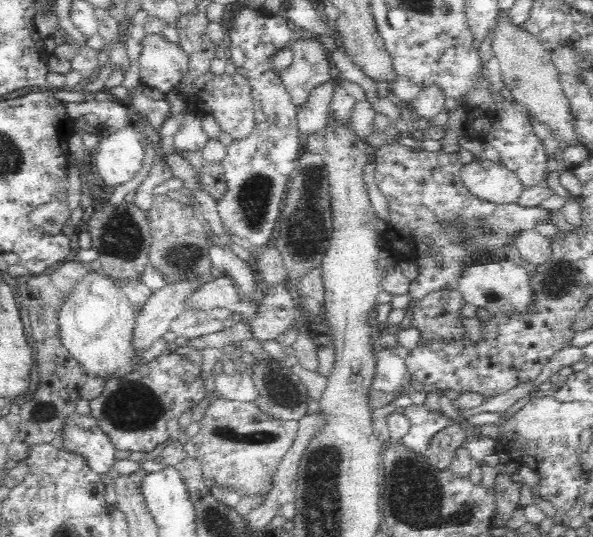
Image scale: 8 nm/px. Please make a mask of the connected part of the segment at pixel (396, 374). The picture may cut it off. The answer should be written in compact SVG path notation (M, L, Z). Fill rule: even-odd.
M389 347L376 352L376 374L372 388L381 392L393 392L398 389L407 375L406 362L395 355Z

